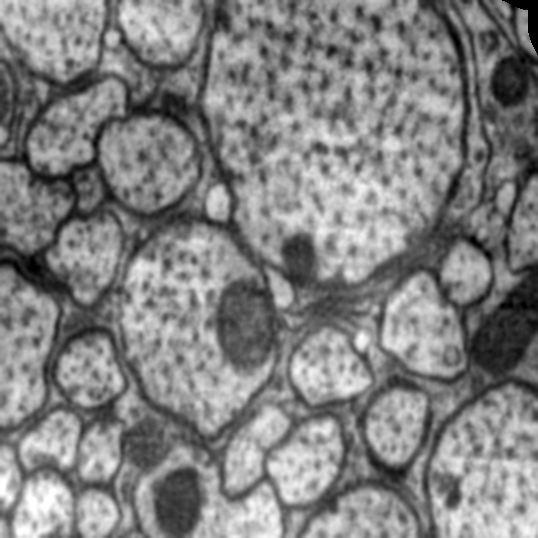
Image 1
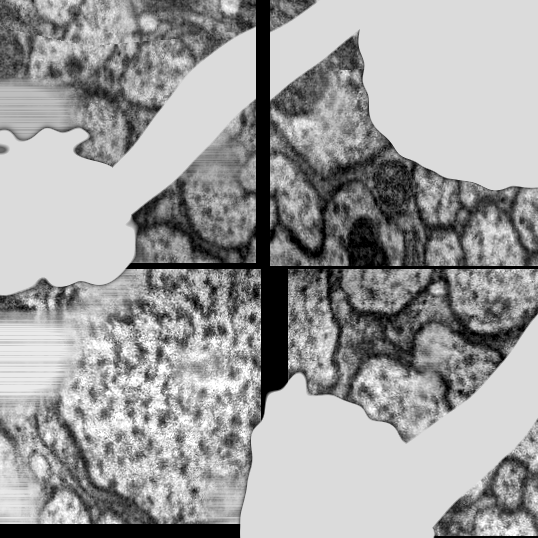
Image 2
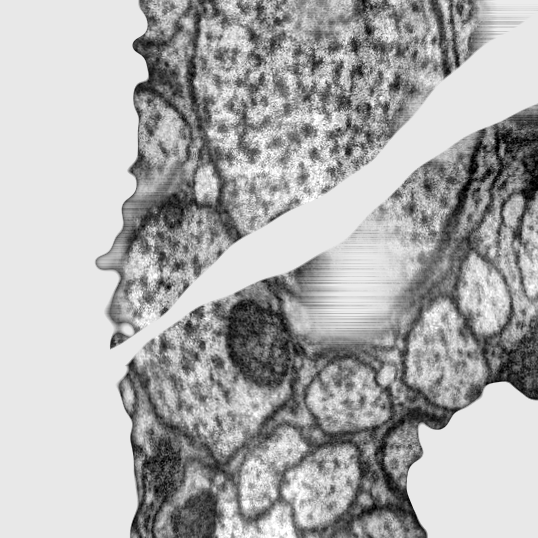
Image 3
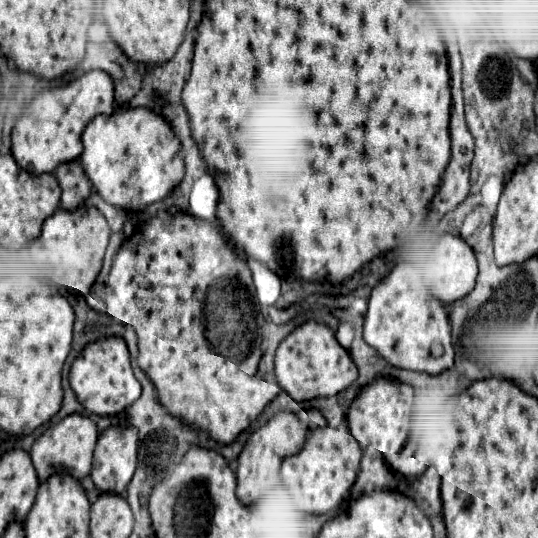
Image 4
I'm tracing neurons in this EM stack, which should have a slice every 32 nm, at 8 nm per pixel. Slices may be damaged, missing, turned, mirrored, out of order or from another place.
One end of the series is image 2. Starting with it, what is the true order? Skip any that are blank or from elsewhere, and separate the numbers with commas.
2, 4, 1, 3

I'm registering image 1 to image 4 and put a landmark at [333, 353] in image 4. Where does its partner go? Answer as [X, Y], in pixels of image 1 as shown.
[348, 359]

